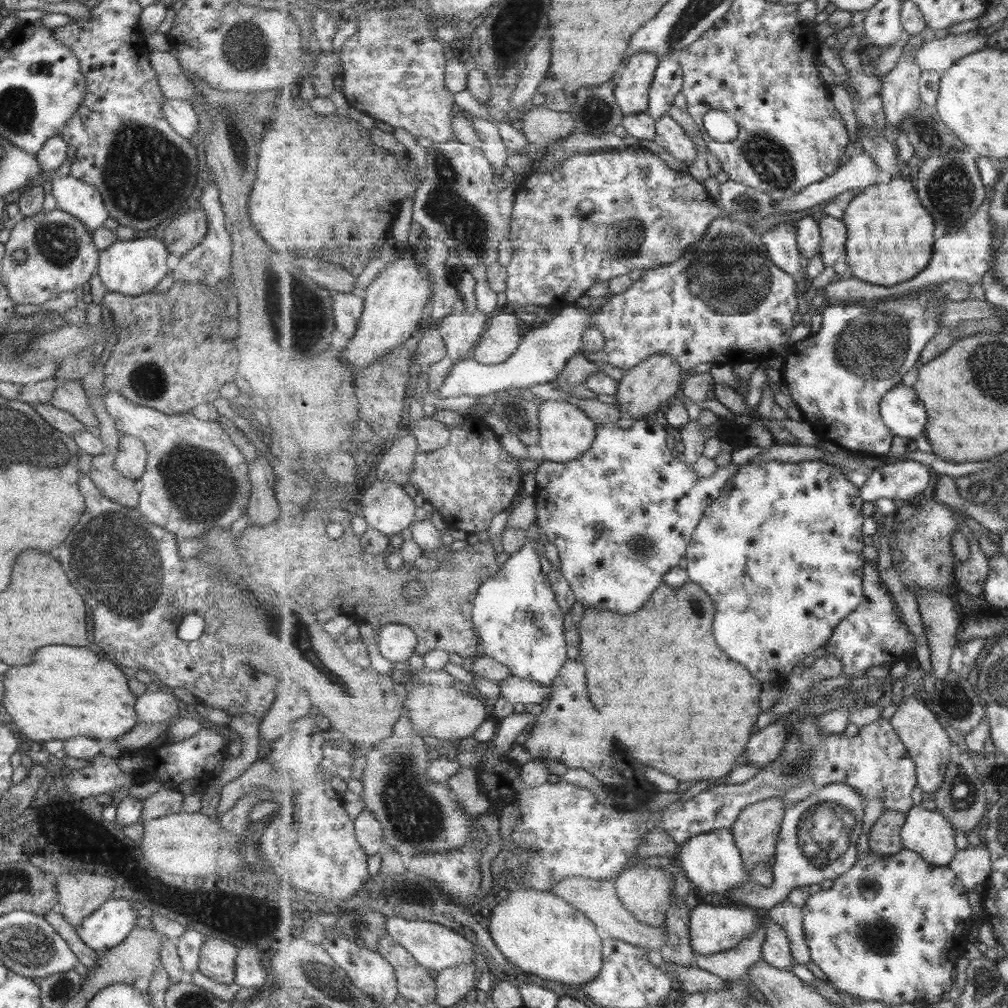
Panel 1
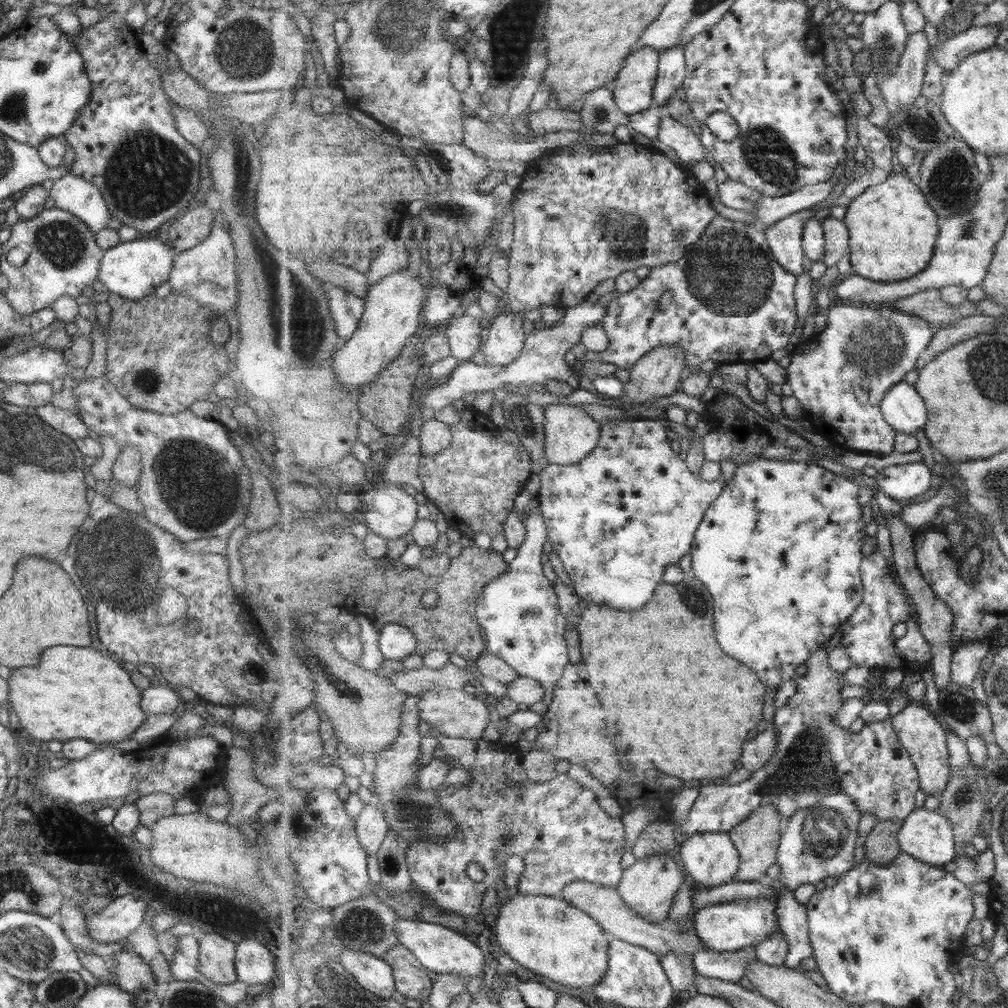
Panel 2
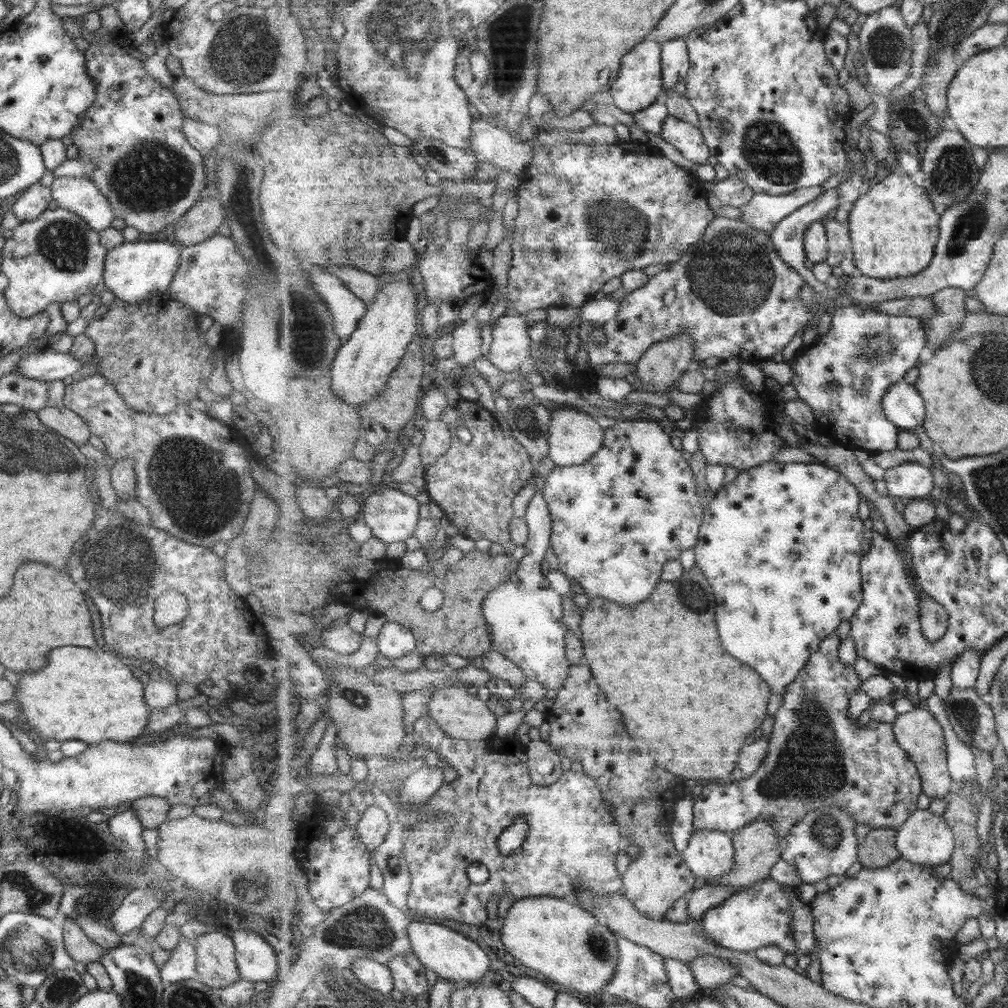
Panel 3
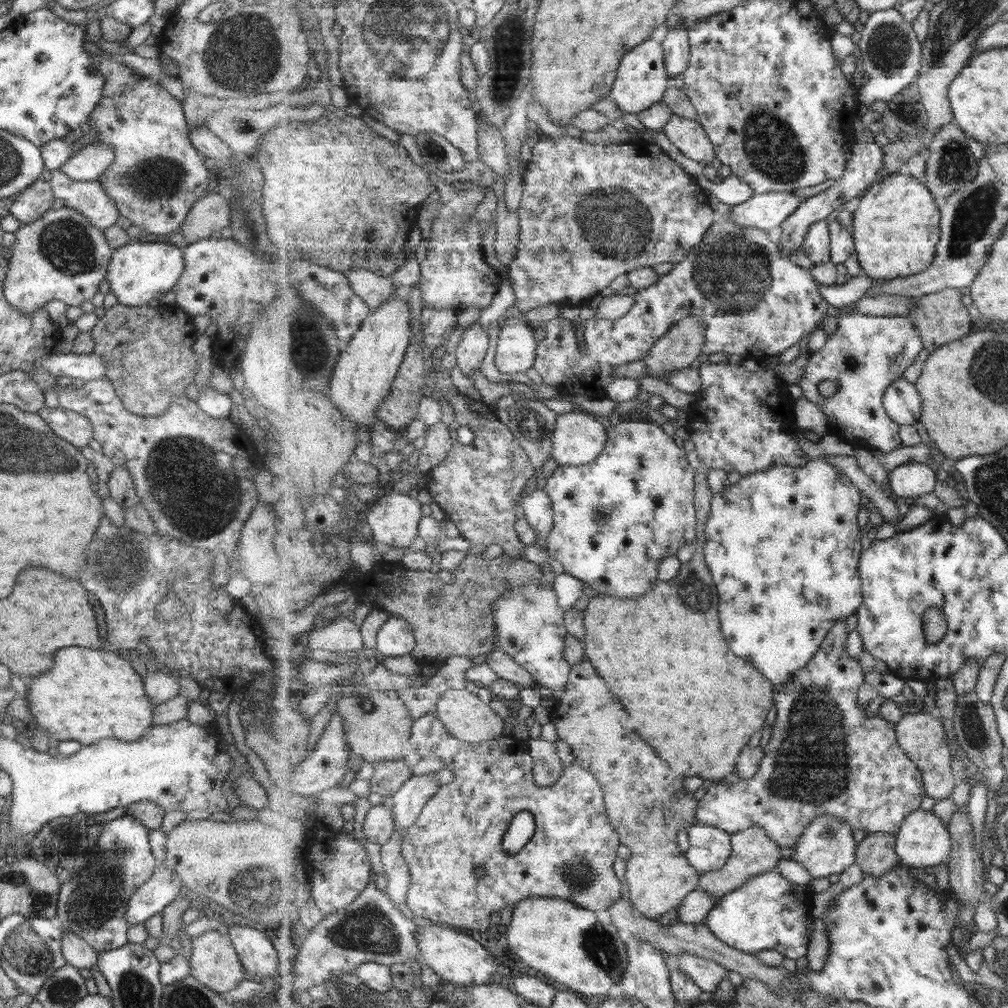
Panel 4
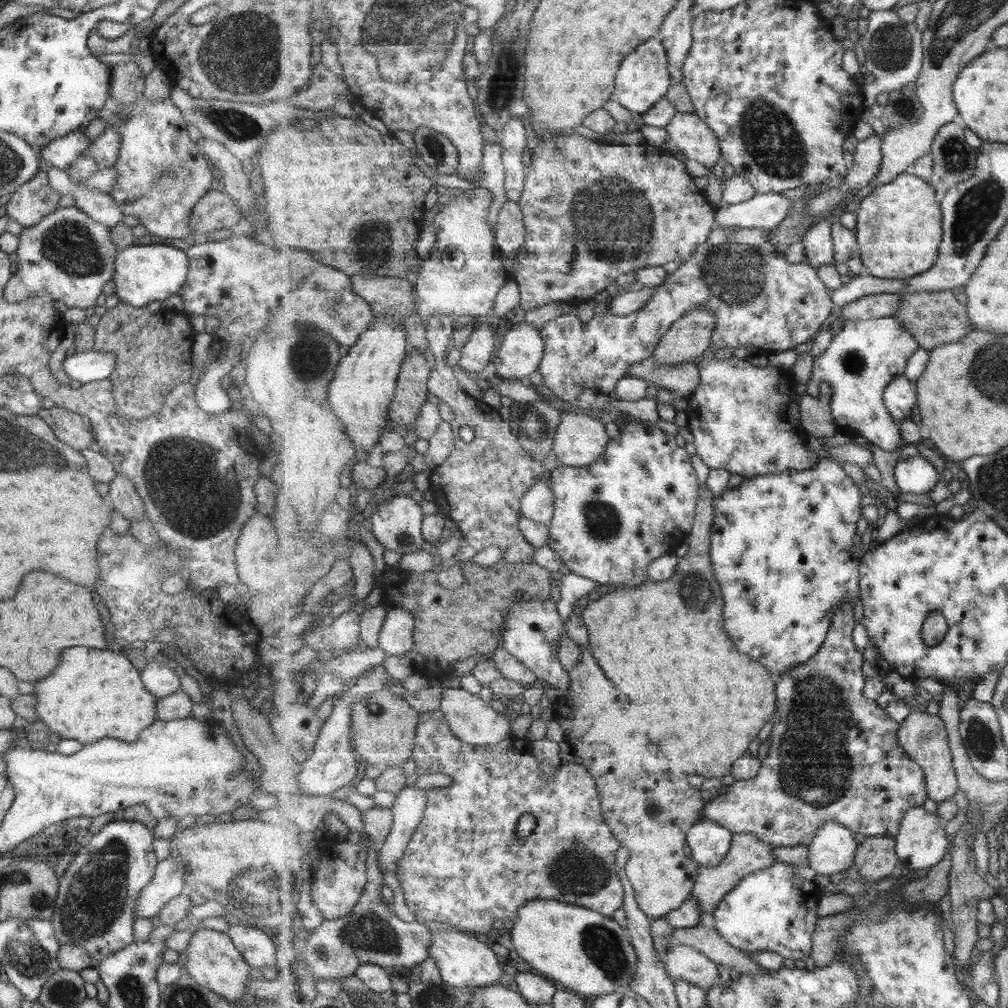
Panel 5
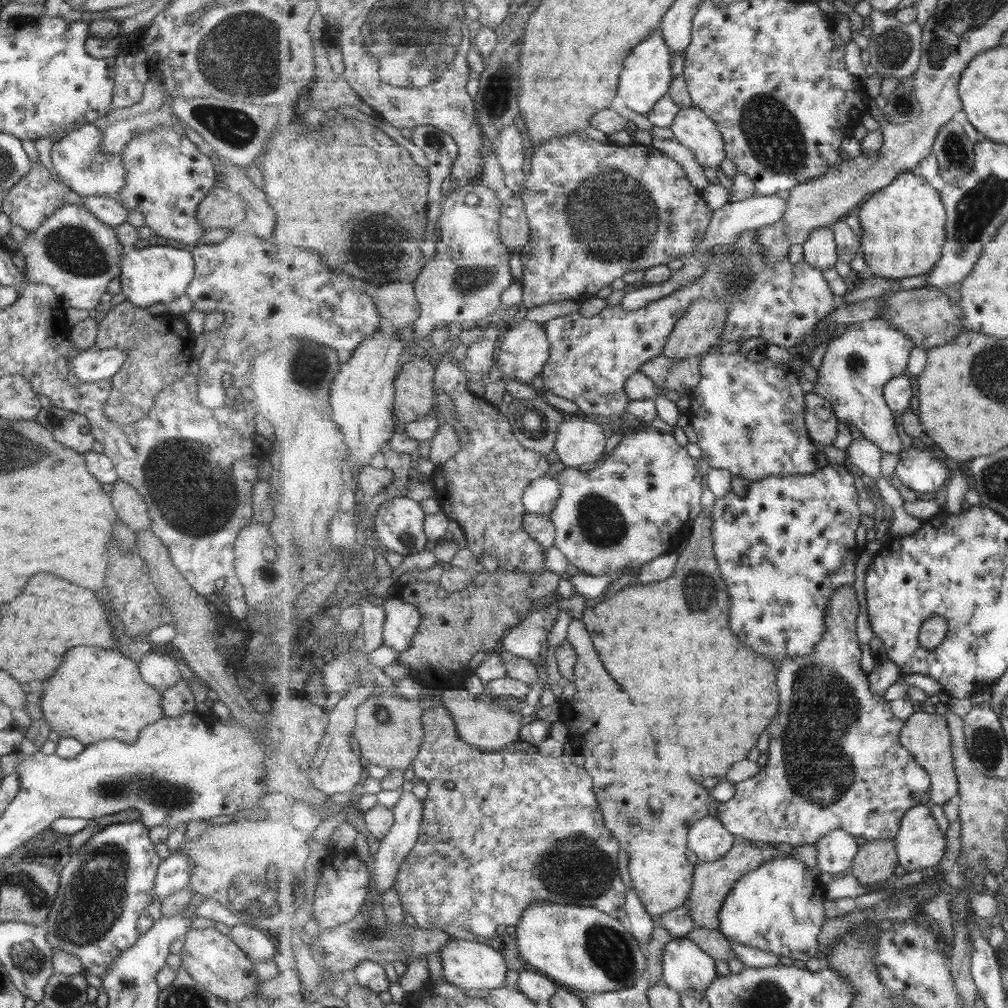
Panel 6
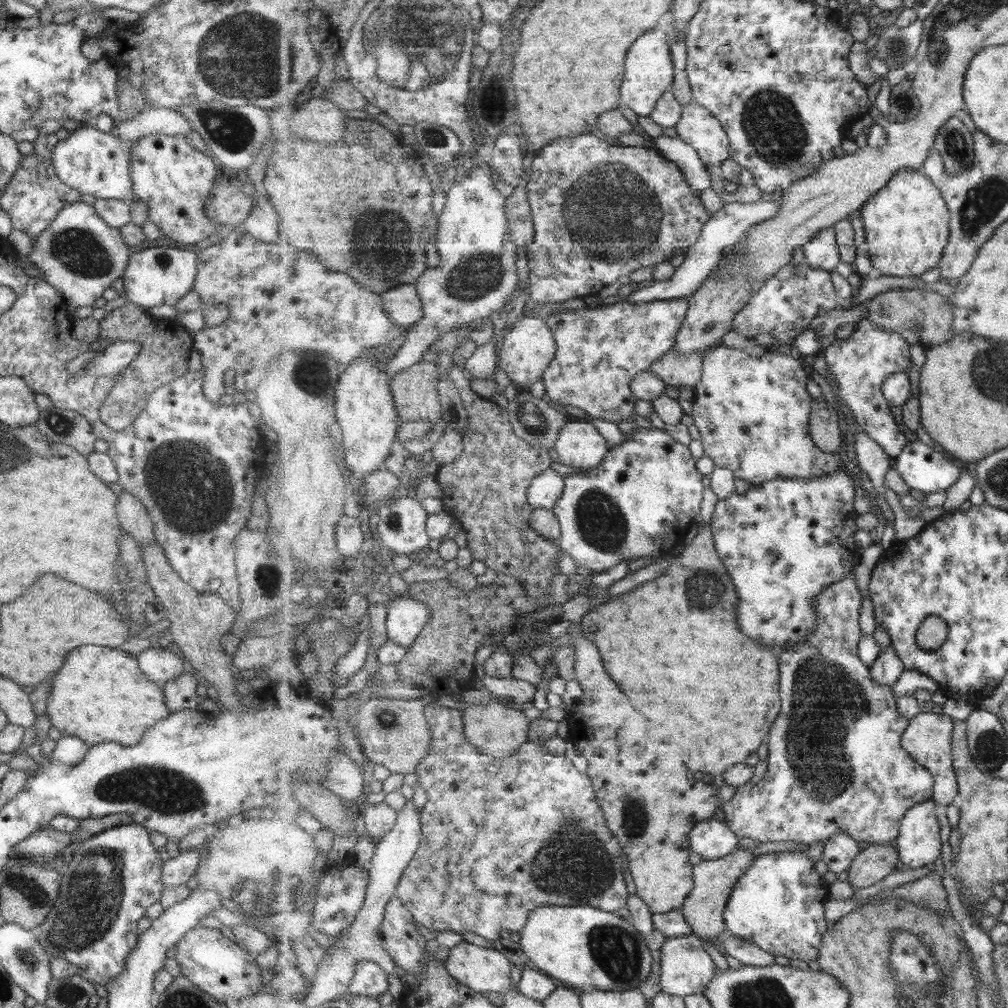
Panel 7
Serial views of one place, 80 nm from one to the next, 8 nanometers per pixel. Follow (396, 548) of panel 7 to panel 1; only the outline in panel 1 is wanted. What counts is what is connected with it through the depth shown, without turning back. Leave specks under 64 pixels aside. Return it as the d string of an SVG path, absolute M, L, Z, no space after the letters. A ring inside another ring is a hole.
M377 480L365 485L361 504L367 526L380 530L385 536L410 529L415 522L415 502L399 483Z

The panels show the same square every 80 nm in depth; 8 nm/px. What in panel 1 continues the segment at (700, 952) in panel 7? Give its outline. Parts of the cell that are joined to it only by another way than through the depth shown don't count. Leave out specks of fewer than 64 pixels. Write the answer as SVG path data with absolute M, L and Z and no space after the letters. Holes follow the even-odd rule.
M765 924L765 927L759 927L733 949L709 955L697 953L698 967L719 975L725 980L743 979L748 976L751 967L762 959L762 948L767 935Z

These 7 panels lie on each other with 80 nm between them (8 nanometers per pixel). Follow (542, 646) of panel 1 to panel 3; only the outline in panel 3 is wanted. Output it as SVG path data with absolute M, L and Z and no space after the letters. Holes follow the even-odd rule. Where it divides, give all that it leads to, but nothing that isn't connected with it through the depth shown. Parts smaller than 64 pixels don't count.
M537 490L533 498L529 501L525 512L525 520L530 530L529 542L524 545L526 555L520 560L518 572L509 580L491 591L490 597L486 599L483 606L483 615L490 624L492 634L495 638L493 649L513 661L519 666L528 678L540 682L547 689L560 689L564 682L570 677L570 660L566 656L566 636L570 632L564 622L563 597L556 591L550 579L543 574L541 562L545 560L545 554L551 548L552 537L552 516L548 502L545 500L544 493Z

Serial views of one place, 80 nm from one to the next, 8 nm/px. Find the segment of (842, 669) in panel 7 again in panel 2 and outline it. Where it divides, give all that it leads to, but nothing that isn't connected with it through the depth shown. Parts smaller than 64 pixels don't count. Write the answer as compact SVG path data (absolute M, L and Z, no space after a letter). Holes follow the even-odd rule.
M825 645L819 649L817 652L810 657L803 670L800 671L799 676L796 679L798 686L798 691L795 696L792 696L788 702L787 706L783 708L776 709L776 714L773 721L773 726L777 730L777 745L775 756L771 757L771 760L763 767L761 770L754 772L750 777L743 782L736 784L721 784L721 785L706 785L700 787L700 794L695 801L695 804L690 807L690 813L688 817L681 821L678 824L678 828L684 832L685 836L693 836L697 833L716 833L716 832L725 832L729 833L730 830L733 830L739 823L742 823L749 814L754 813L755 809L758 809L763 805L775 805L779 812L782 814L784 822L788 820L789 817L792 817L799 809L803 807L812 807L815 806L816 802L819 802L819 799L822 799L825 795L836 793L839 791L845 791L851 798L853 802L856 802L856 805L860 808L861 814L867 814L870 812L876 816L876 820L885 820L893 819L894 821L904 821L915 809L915 794L920 790L920 774L918 767L915 766L914 760L910 757L910 751L908 751L901 742L899 742L898 734L894 730L894 723L892 719L881 722L871 722L867 723L865 728L859 733L850 732L849 729L843 729L839 726L838 722L834 719L834 714L839 713L840 708L843 706L845 700L843 699L843 683L841 683L841 677L844 673L839 673L831 667L829 667L829 654L823 649Z

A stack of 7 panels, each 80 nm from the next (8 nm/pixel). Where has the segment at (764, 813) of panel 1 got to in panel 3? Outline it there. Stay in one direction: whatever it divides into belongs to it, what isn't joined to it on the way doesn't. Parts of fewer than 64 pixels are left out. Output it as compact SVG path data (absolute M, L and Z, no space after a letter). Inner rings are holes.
M759 819L742 829L730 833L736 850L735 860L731 873L717 879L705 882L709 885L746 886L751 887L759 881L769 878L771 868L782 859L784 841L777 834L776 828L767 820Z

